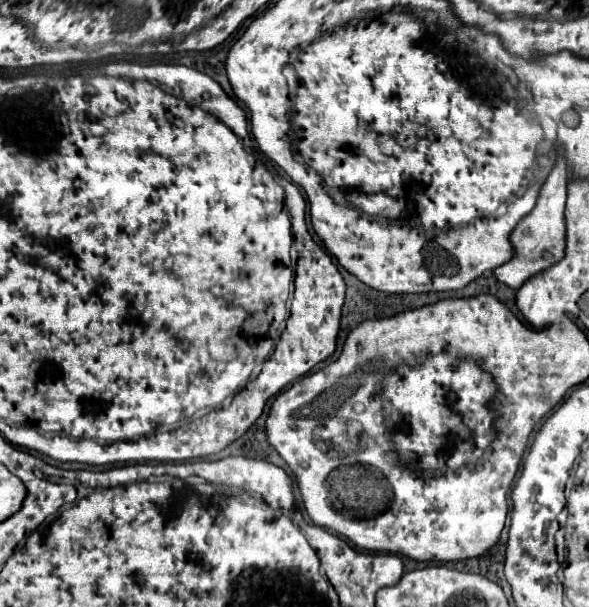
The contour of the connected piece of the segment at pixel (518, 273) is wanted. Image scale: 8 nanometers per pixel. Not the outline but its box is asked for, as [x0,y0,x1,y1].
[494,151,566,289]

